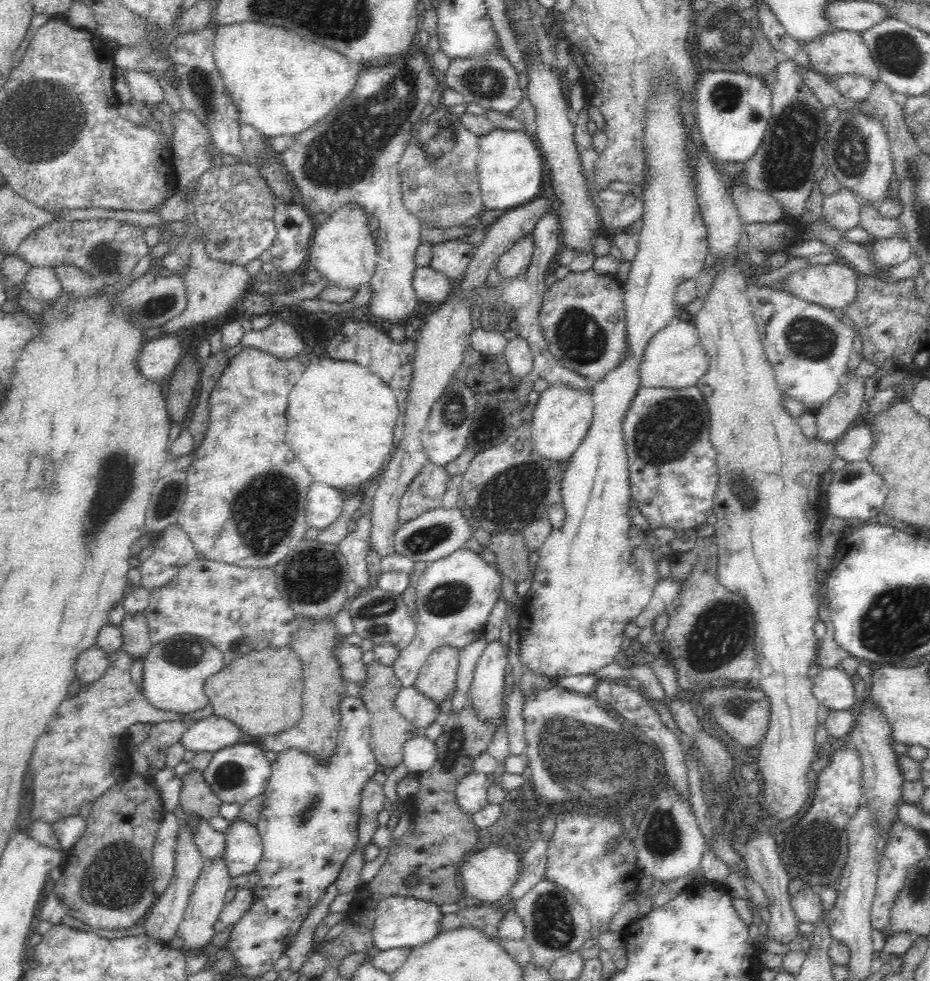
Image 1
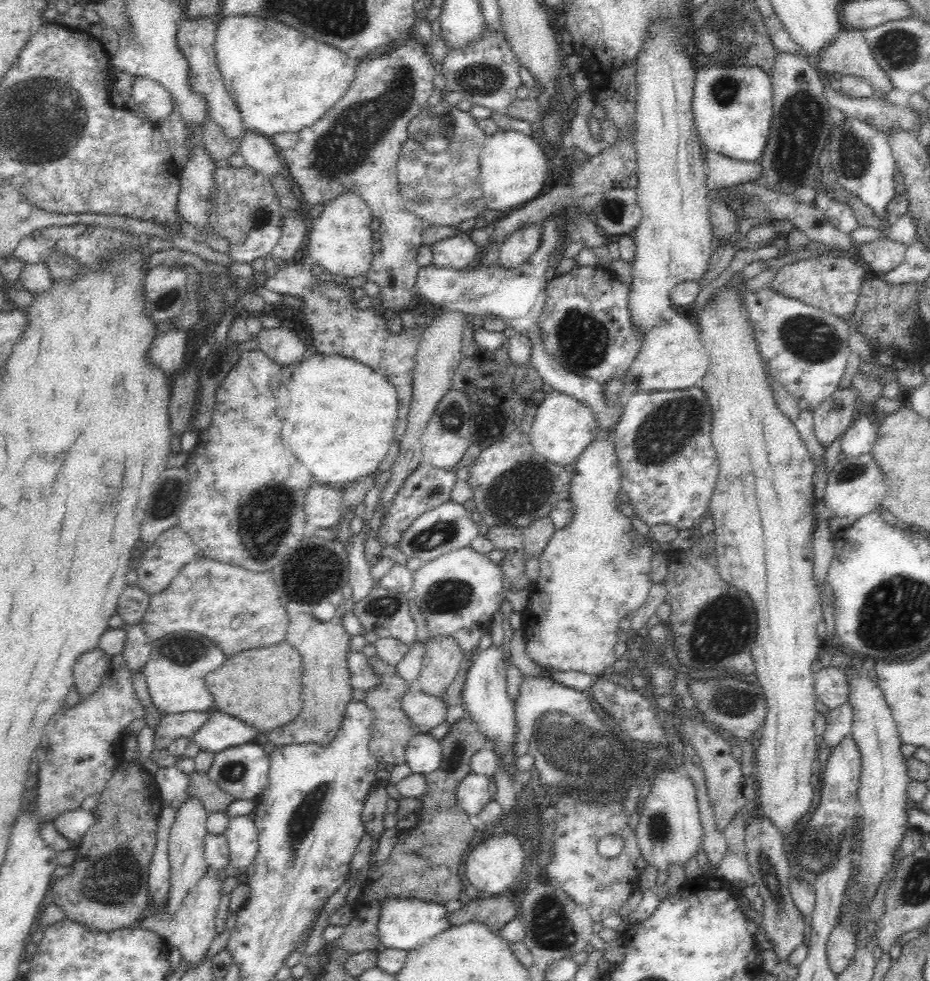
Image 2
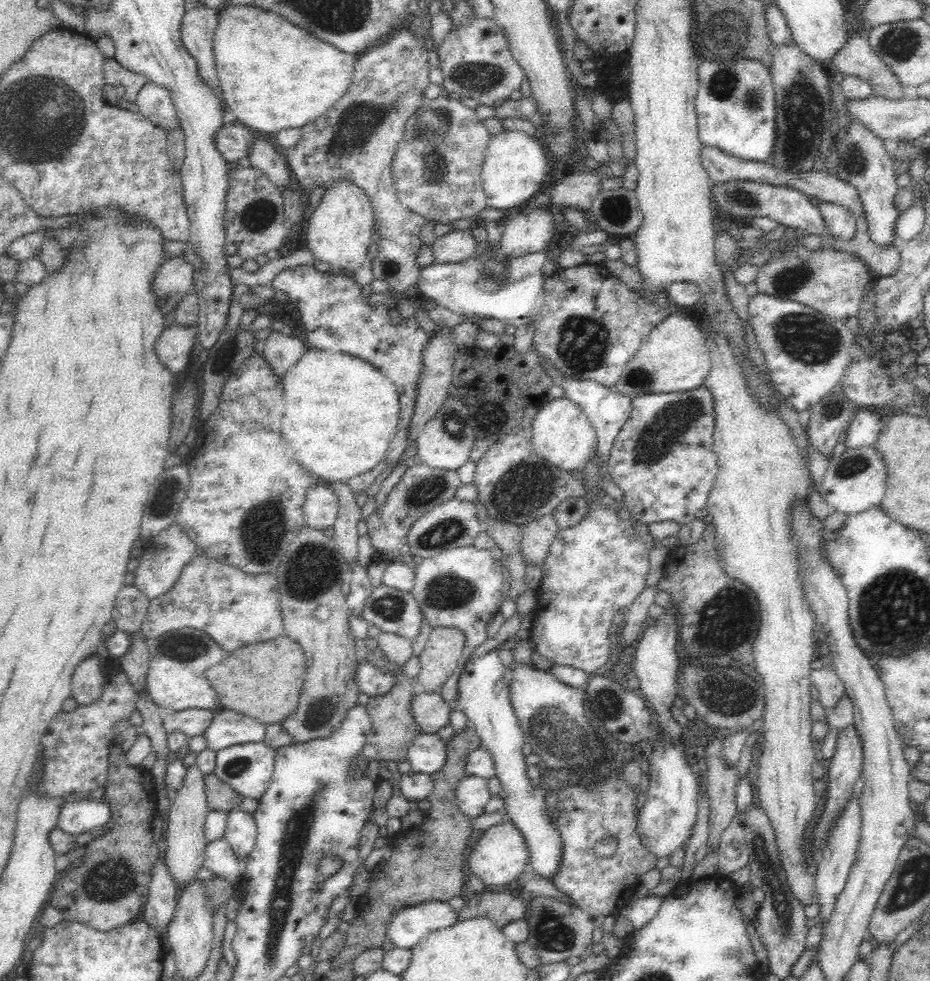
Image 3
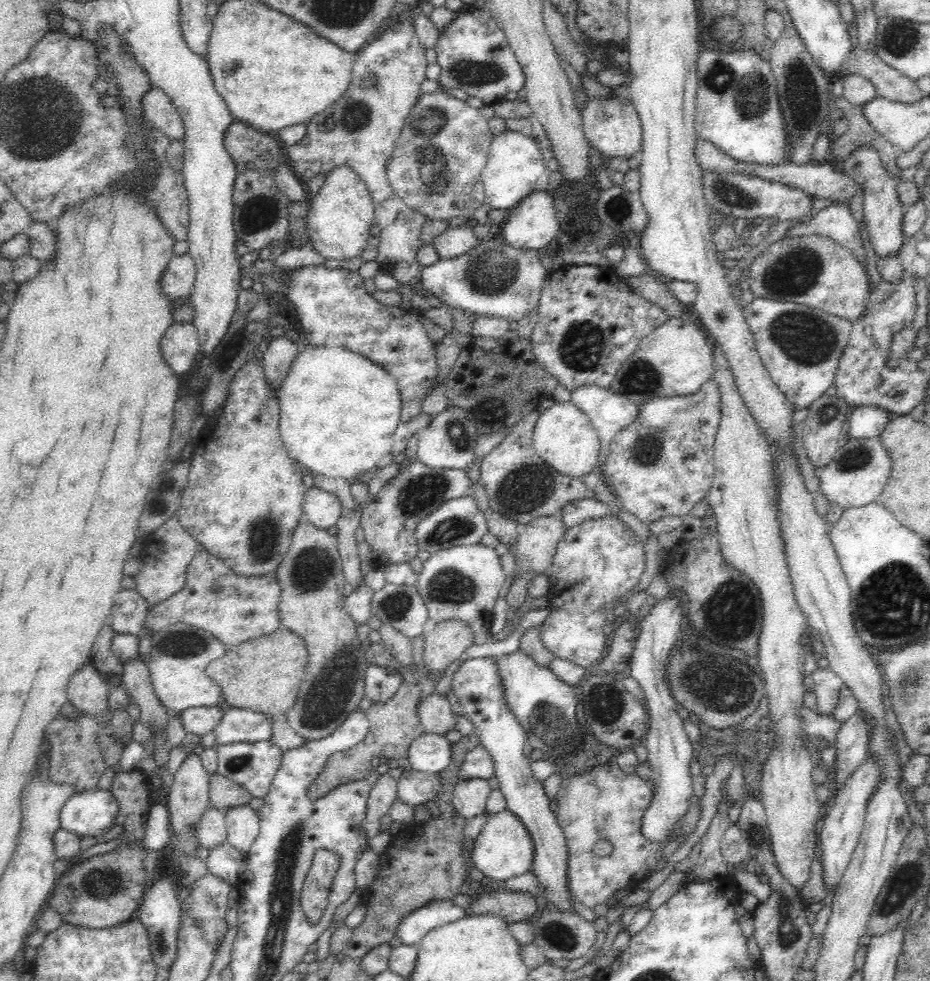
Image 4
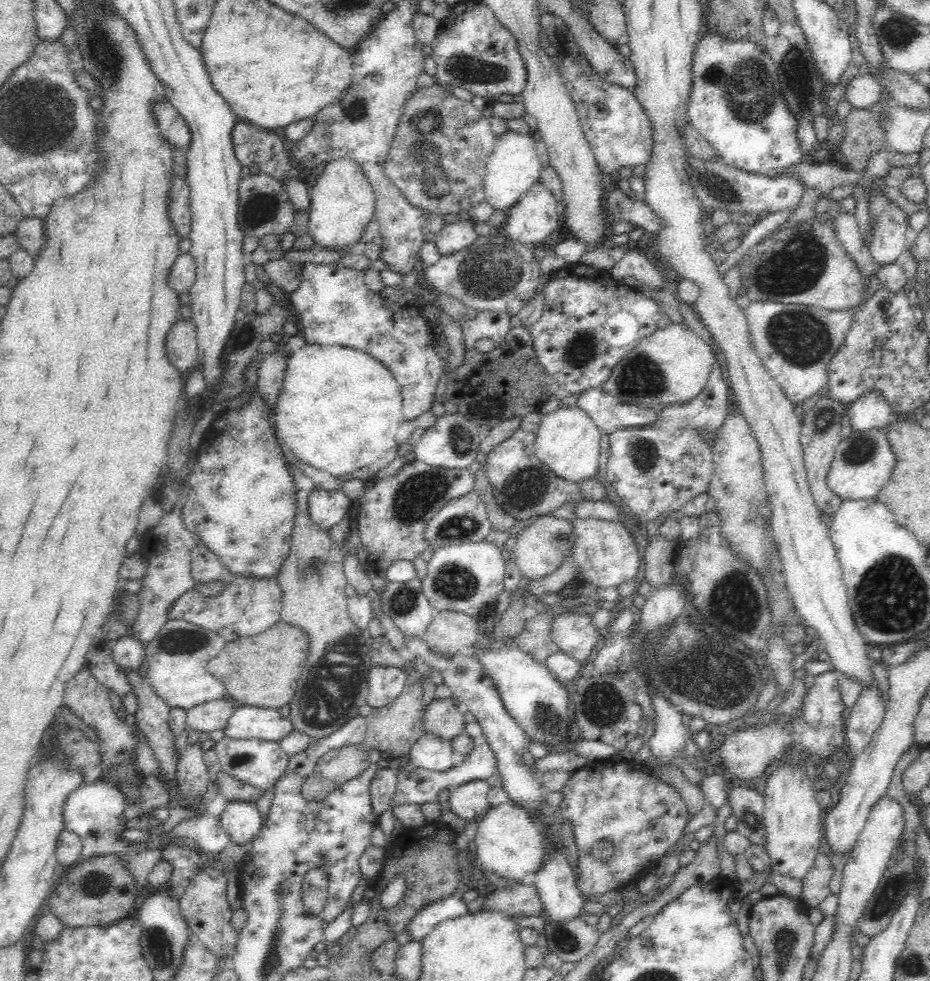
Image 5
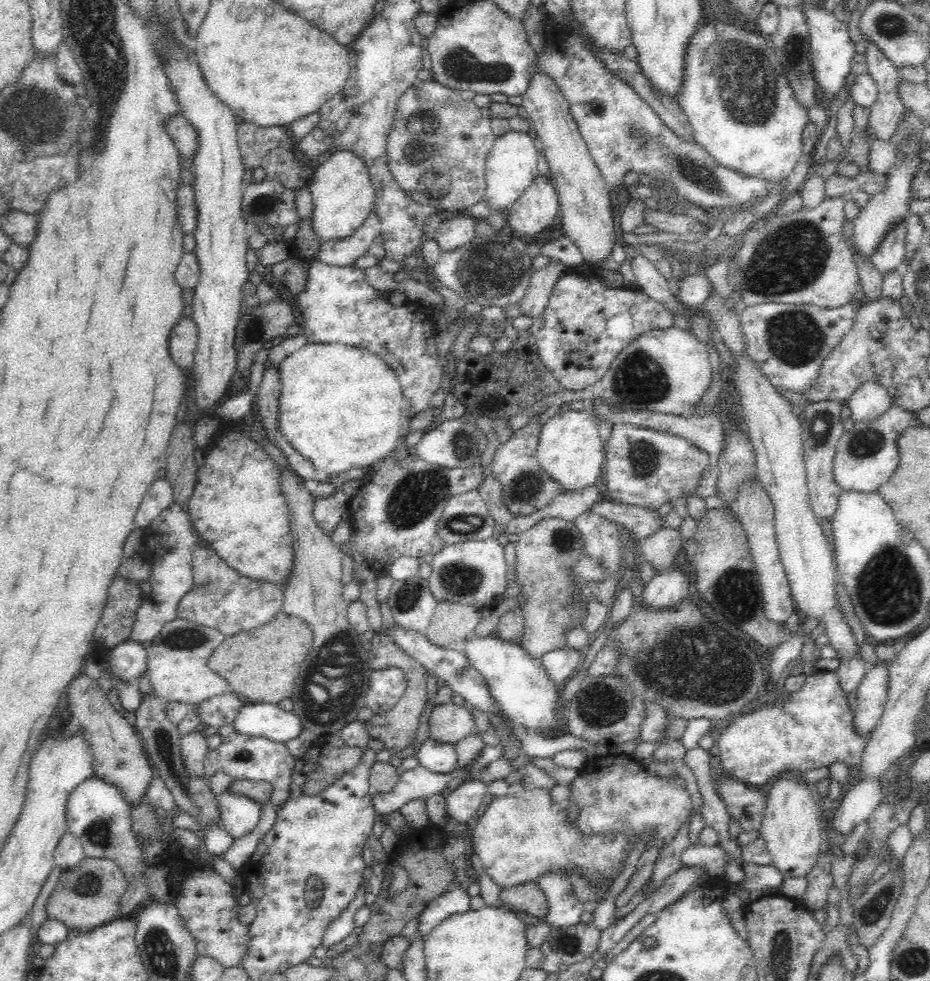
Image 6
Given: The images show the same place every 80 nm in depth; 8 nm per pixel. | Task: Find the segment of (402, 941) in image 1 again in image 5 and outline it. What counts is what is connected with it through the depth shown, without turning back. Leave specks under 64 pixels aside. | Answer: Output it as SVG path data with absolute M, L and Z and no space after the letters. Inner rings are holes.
M457 892L454 896L434 900L434 902L430 902L424 908L421 908L405 927L404 931L408 932L410 940L421 941L440 922L467 916L469 914L466 908L467 904L464 903L461 895Z

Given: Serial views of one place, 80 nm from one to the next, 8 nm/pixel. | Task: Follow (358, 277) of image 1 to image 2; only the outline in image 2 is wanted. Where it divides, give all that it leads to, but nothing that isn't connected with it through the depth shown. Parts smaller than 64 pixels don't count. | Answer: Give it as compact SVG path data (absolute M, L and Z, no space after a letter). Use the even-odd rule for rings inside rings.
M352 191L340 193L334 200L325 204L324 211L319 218L313 220L312 228L308 233L308 254L306 261L318 264L329 272L336 280L346 281L350 278L366 278L375 254L372 252L372 230L370 222L373 216L368 203Z

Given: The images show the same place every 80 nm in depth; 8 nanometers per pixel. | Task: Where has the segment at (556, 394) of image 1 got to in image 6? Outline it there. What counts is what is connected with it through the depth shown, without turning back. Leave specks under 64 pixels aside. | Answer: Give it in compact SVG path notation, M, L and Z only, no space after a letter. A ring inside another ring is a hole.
M571 410L555 414L541 426L535 456L540 466L565 490L592 486L602 472L605 448L600 442L598 425L588 410Z

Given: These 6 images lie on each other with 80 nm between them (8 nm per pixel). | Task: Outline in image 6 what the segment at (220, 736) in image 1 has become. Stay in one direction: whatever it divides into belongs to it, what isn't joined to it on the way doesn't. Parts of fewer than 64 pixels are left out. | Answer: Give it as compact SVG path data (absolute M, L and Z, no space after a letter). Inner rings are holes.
M245 703L238 714L234 716L232 720L232 731L236 731L238 734L251 737L264 737L274 742L284 743L287 740L296 738L302 727L300 727L300 721L298 721L298 715L293 711L286 712L279 705L274 703Z

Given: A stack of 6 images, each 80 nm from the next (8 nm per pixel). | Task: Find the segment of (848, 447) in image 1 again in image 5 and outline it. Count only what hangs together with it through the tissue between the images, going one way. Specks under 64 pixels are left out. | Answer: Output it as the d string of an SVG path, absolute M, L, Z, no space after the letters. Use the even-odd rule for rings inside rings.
M866 394L856 402L847 404L846 408L854 432L870 432L886 428L894 416L891 405L878 394Z

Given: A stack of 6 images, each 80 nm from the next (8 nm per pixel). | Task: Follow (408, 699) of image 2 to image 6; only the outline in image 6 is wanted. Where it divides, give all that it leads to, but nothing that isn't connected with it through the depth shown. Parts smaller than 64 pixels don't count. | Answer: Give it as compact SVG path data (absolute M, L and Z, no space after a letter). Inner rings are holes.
M449 701L436 704L428 718L429 736L442 743L453 745L474 733L476 725L472 719L472 711L460 701Z

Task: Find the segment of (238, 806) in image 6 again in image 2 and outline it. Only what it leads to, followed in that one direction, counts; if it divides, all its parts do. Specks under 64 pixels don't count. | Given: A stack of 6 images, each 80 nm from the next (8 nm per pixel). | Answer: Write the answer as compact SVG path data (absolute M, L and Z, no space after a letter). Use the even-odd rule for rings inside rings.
M249 815L229 817L228 828L223 832L229 847L229 864L221 870L222 877L245 874L258 856L258 831L255 820Z

